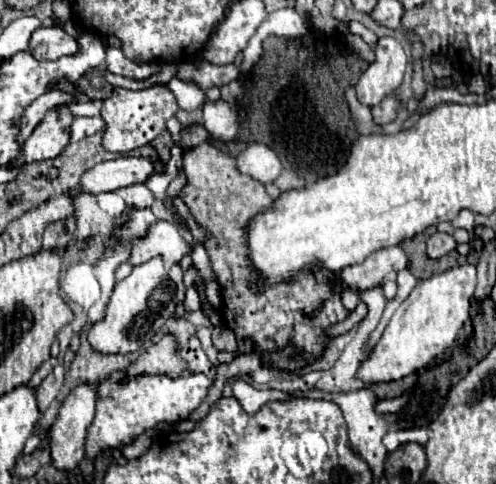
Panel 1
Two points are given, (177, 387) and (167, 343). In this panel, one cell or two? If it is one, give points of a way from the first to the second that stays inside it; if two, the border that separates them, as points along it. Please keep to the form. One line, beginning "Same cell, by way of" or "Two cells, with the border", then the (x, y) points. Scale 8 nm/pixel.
Two cells, with the border (125, 369), (126, 379), (140, 377), (140, 374), (168, 374), (168, 376), (171, 376), (172, 378), (177, 378), (189, 371)

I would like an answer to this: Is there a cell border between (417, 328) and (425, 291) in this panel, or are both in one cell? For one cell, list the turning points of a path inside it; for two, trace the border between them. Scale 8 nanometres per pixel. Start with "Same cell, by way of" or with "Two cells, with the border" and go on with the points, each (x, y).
Same cell, by way of (416, 310)

